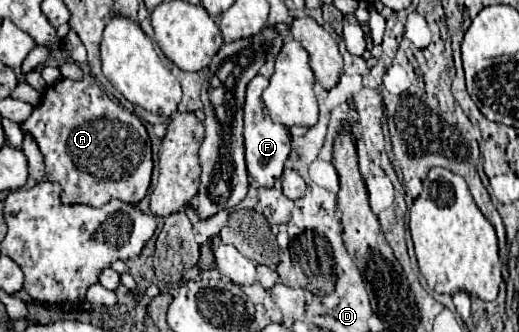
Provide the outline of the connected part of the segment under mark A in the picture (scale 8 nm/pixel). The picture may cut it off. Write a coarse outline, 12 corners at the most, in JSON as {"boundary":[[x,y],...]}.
{"boundary":[[92,75],[48,85],[20,127],[64,205],[138,205],[146,127]]}

